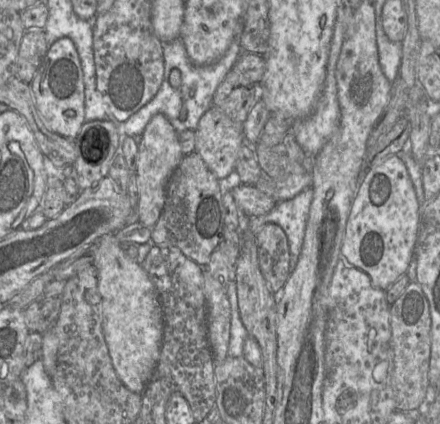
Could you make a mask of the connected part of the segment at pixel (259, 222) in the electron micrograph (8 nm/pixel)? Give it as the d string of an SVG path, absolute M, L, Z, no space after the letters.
M308 187L294 198L278 202L269 213L247 218L247 228L255 235L267 223L277 224L285 231L290 249L291 273L302 251L313 195L313 189Z

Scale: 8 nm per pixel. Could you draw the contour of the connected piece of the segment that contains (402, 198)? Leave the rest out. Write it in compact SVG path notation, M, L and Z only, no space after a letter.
M398 155L385 158L359 184L347 220L341 254L364 271L377 288L386 291L407 273L414 257L421 205L408 170Z

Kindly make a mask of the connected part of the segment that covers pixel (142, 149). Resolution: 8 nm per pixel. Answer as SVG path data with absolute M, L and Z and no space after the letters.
M161 113L154 115L143 134L138 138L138 166L136 171L139 190L139 201L136 207L137 219L151 229L163 210L168 182L183 157L178 133L166 116Z

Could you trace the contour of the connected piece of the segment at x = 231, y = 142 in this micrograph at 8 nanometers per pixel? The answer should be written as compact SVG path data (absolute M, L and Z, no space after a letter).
M213 105L202 115L195 129L195 152L201 156L218 179L227 177L235 170L238 153L244 143L246 142L242 124L234 122L222 110Z

